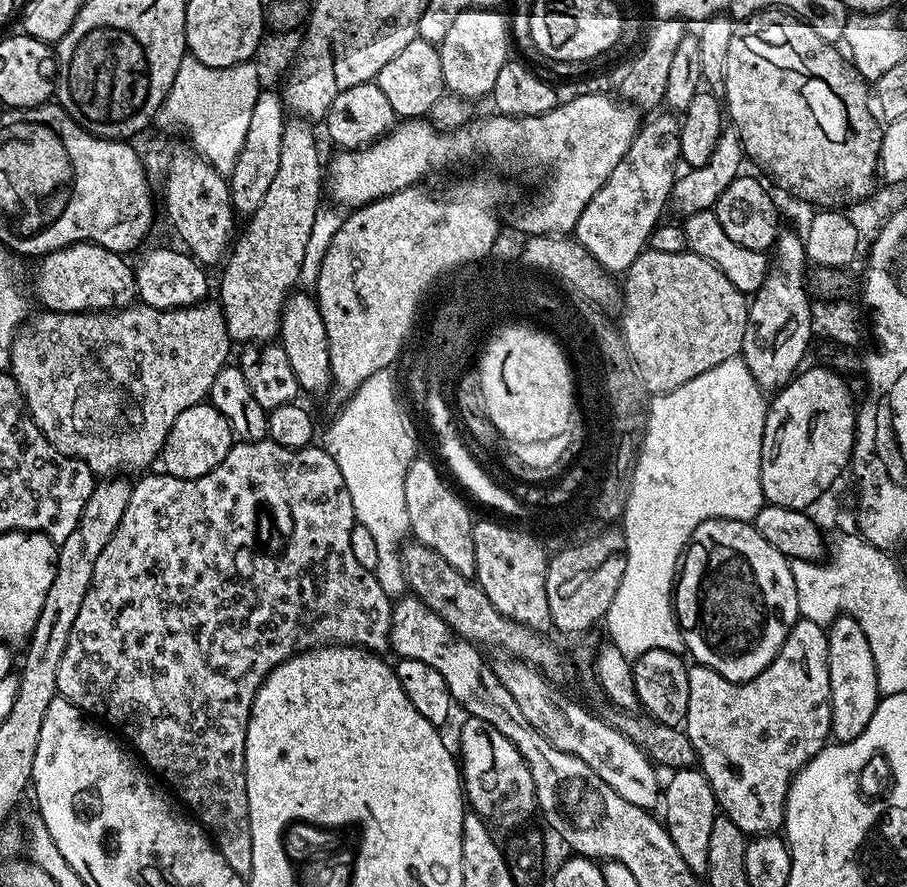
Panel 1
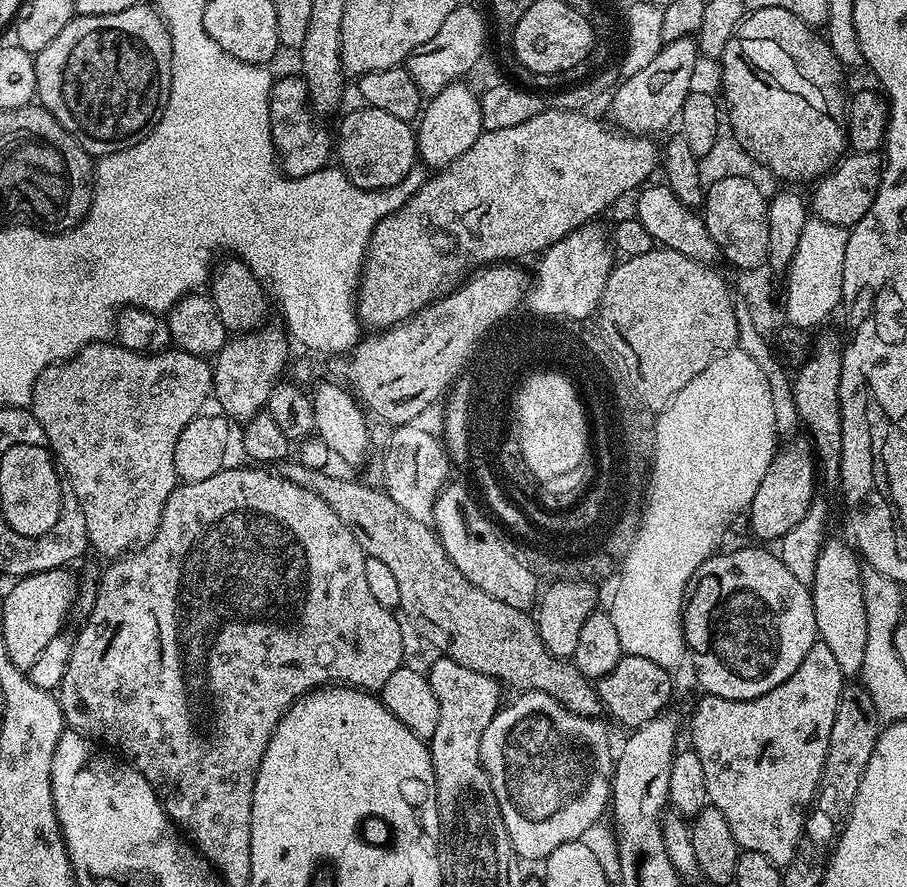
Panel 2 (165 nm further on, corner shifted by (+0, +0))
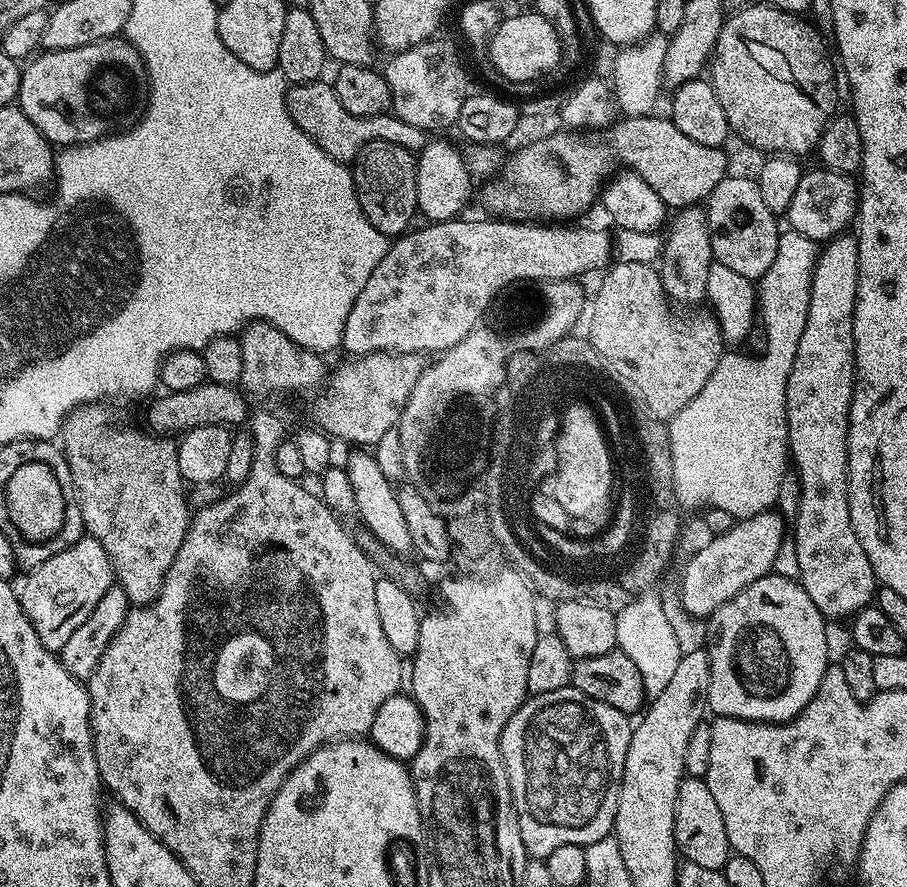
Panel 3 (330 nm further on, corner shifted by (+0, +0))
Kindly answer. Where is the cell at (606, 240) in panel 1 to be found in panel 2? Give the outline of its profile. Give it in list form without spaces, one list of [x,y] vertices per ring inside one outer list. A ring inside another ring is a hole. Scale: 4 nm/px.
[[[592,222],[586,223],[566,238],[554,242],[554,246],[544,249],[536,276],[534,272],[534,283],[528,290],[526,308],[540,316],[553,316],[567,322],[587,321],[599,309],[614,267],[614,249],[609,233],[596,226]]]

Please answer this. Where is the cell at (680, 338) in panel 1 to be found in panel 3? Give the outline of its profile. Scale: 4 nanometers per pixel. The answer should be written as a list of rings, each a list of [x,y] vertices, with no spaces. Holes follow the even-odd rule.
[[[616,262],[603,273],[604,281],[596,292],[596,297],[590,300],[590,316],[592,321],[588,324],[586,336],[591,340],[594,350],[604,359],[604,363],[612,368],[618,376],[629,383],[630,392],[638,395],[645,402],[645,409],[656,419],[662,421],[673,420],[710,382],[710,374],[718,366],[718,362],[726,354],[726,341],[720,332],[720,325],[715,315],[692,317],[692,314],[683,320],[674,311],[668,295],[662,290],[660,273],[651,263],[625,264]]]

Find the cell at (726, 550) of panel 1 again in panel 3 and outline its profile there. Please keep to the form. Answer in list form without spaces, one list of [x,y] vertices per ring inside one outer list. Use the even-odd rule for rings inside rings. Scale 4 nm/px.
[[[775,574],[758,578],[758,582],[746,586],[738,594],[734,594],[734,598],[730,598],[730,602],[718,606],[718,610],[714,610],[712,615],[707,617],[706,624],[708,624],[706,651],[710,658],[708,708],[711,711],[714,710],[713,713],[716,716],[729,716],[735,720],[758,720],[761,724],[786,724],[788,721],[796,719],[796,715],[816,696],[822,678],[830,666],[830,660],[828,660],[828,632],[824,629],[826,617],[820,613],[818,606],[814,606],[814,602],[810,602],[810,594],[806,594],[806,590],[796,580]]]

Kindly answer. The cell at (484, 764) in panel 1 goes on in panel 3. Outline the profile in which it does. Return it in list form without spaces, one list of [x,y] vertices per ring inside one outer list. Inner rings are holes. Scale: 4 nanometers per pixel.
[[[571,686],[562,690],[554,690],[550,694],[529,695],[522,707],[517,708],[516,713],[510,717],[502,730],[500,749],[502,750],[502,758],[510,782],[512,800],[516,804],[516,817],[520,823],[524,850],[529,857],[547,858],[554,850],[558,850],[558,846],[570,846],[571,844],[587,846],[598,842],[613,831],[616,822],[616,811],[618,810],[618,790],[622,786],[622,774],[626,766],[626,750],[630,746],[633,727],[634,724],[629,713],[614,710],[614,706],[606,706],[606,702],[598,702],[594,698],[582,694],[582,690]]]

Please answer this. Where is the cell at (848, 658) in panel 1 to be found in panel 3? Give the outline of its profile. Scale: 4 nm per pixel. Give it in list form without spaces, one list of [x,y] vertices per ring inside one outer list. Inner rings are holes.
[[[841,234],[827,241],[819,249],[816,265],[812,271],[810,282],[810,306],[806,314],[806,330],[802,330],[802,338],[798,338],[798,354],[794,354],[794,366],[790,370],[790,378],[786,382],[786,418],[788,419],[788,451],[791,463],[796,468],[796,476],[800,479],[800,505],[796,508],[796,537],[794,543],[798,550],[798,582],[810,594],[810,602],[818,606],[818,610],[826,618],[845,616],[851,618],[856,613],[873,603],[878,591],[878,581],[870,566],[870,558],[866,558],[866,550],[862,550],[862,542],[858,542],[858,534],[854,534],[854,526],[850,522],[850,502],[848,501],[848,415],[852,401],[852,387],[856,385],[856,351],[854,350],[854,302],[858,294],[858,246],[852,234]]]

